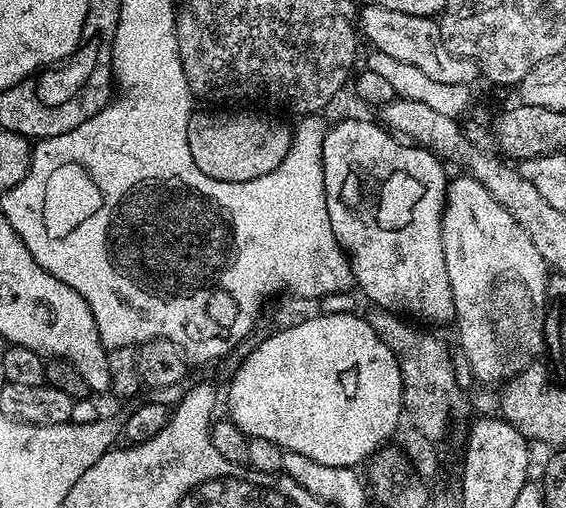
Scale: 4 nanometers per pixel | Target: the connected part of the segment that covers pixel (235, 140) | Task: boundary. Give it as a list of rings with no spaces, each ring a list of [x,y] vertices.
[[[210,110],[191,113],[188,148],[192,160],[206,177],[217,181],[250,181],[271,173],[291,148],[293,131],[279,117],[256,110]]]

